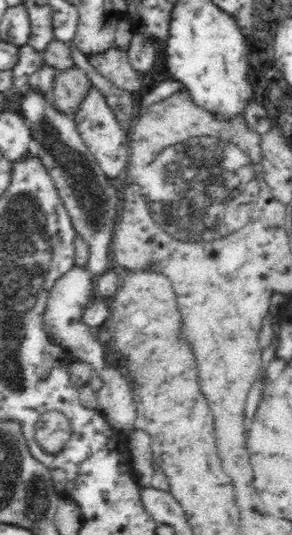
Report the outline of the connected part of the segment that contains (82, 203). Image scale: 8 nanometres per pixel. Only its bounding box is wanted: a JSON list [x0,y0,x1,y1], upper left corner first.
[20,87,119,275]

